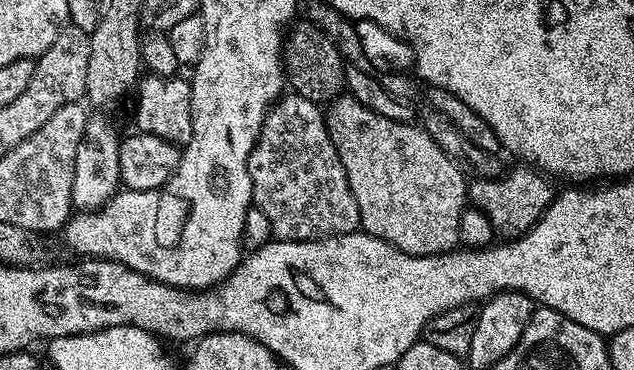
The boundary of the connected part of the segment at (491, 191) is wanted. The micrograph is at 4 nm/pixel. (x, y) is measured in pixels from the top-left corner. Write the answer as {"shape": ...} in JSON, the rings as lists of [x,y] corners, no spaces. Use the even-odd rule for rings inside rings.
{"shape":[[[533,166],[518,167],[522,168],[514,168],[511,172],[509,170],[503,171],[490,180],[470,180],[468,184],[469,203],[484,214],[488,214],[488,222],[492,222],[495,233],[502,238],[523,236],[541,218],[544,210],[548,210],[548,206],[553,202],[556,195],[556,188],[549,184],[551,181],[539,169]]]}

